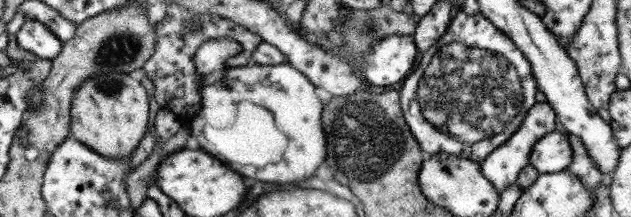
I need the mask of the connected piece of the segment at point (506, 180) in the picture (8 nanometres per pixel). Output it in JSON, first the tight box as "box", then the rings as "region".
{"box":[480,101,556,194],"region":[[[546,101],[542,103],[536,102],[527,111],[527,114],[524,116],[524,122],[520,124],[520,127],[480,163],[483,171],[482,175],[492,183],[492,186],[496,188],[496,192],[501,194],[508,186],[517,183],[517,175],[524,167],[529,165],[529,155],[532,153],[536,141],[542,139],[547,133],[556,130],[556,112],[554,112],[554,108]]]}

